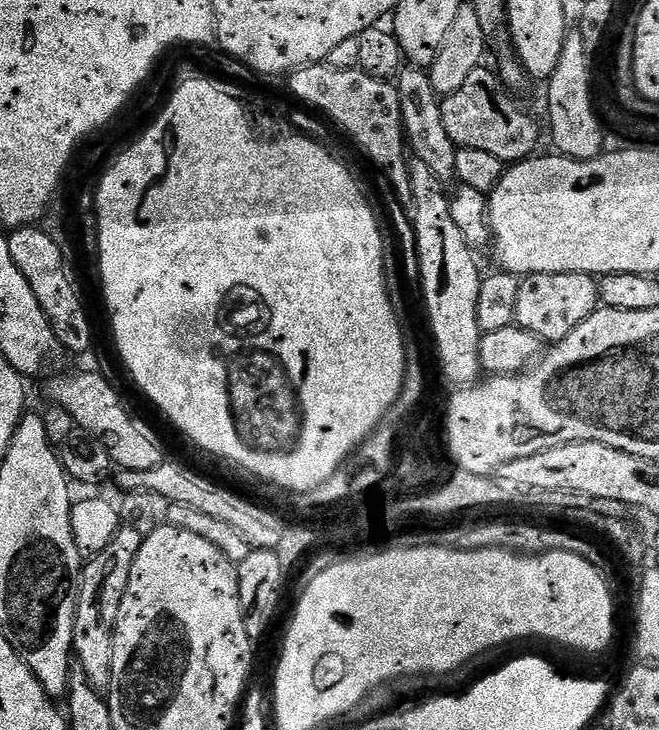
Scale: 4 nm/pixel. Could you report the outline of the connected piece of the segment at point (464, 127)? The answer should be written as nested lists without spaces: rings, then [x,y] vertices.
[[[487,66],[476,68],[459,90],[440,101],[446,134],[450,134],[457,148],[486,150],[505,162],[529,159],[537,151],[540,128],[535,118],[511,95],[515,96],[493,69],[491,72]]]

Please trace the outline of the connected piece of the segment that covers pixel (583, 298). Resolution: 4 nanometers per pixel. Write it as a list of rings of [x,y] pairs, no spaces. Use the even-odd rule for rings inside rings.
[[[535,272],[521,279],[518,298],[514,302],[515,327],[525,328],[541,342],[555,342],[566,338],[600,304],[600,285],[597,277],[582,272]]]

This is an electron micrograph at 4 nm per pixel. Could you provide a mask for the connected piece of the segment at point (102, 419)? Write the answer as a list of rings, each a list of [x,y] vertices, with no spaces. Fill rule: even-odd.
[[[68,372],[65,376],[56,376],[48,392],[55,403],[60,404],[76,419],[77,429],[88,431],[90,435],[103,438],[109,452],[109,458],[117,469],[125,472],[145,472],[154,470],[165,463],[164,444],[160,436],[146,421],[136,421],[128,413],[126,405],[120,401],[118,393],[104,376],[96,372]]]

